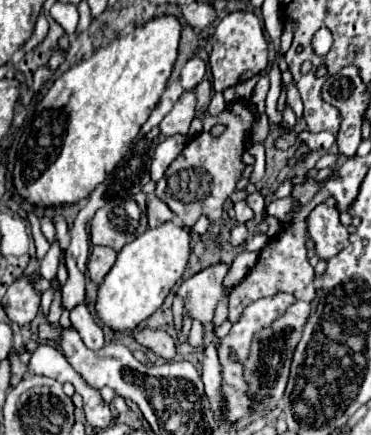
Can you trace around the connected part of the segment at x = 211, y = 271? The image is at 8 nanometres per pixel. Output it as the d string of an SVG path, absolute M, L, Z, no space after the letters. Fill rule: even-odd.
M216 263L194 273L190 279L182 281L178 287L178 295L186 301L186 311L192 319L200 319L202 323L210 323L214 317L214 307L218 299L224 295L222 279L228 273L226 263Z

